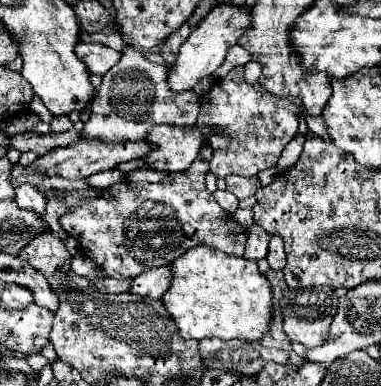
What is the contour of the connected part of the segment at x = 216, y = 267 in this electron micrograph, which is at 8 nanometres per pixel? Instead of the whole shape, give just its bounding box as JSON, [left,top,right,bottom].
[162,247,272,341]

